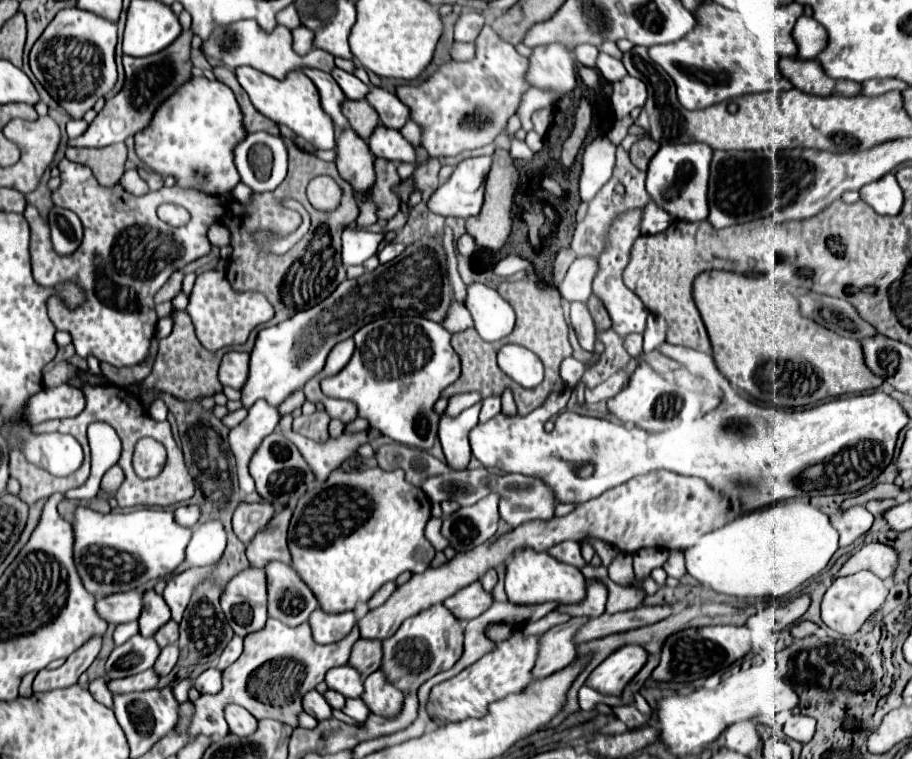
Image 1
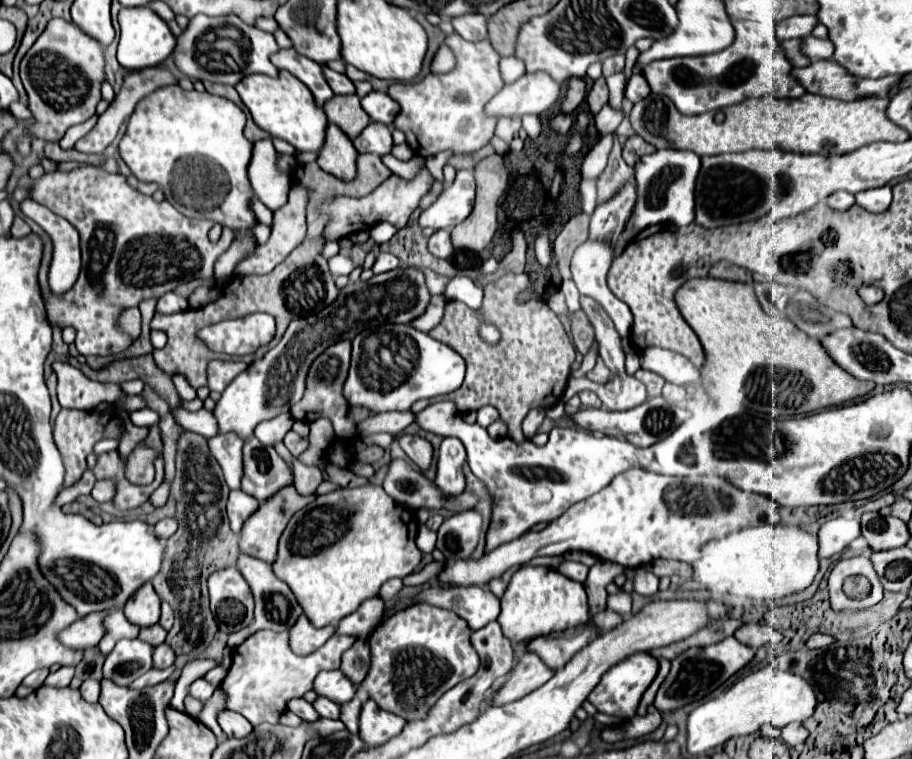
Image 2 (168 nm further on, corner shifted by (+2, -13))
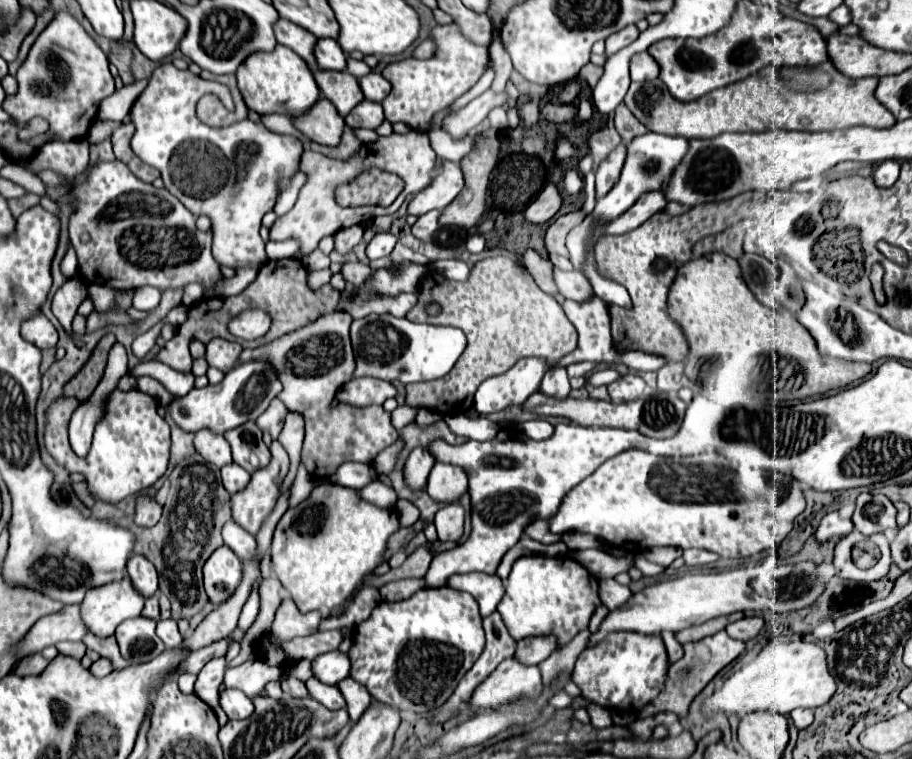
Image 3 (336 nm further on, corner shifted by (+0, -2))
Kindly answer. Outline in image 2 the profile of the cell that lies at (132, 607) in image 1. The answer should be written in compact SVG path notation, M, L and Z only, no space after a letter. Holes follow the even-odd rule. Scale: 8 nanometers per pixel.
M90 613L86 617L76 619L72 625L68 625L66 629L62 629L56 639L70 647L70 649L88 649L88 647L96 647L100 637L104 635L100 621L104 619L104 613Z

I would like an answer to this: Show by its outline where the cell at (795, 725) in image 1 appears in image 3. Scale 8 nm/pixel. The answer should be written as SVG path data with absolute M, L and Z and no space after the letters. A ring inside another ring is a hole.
M796 708L796 710L790 712L790 718L792 718L794 726L796 726L798 730L802 730L802 728L808 728L808 726L812 724L812 720L814 720L814 710L802 710L802 708Z

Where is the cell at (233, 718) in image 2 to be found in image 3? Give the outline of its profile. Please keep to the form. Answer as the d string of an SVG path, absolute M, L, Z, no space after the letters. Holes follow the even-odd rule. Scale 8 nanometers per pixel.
M222 690L220 706L230 720L244 720L254 712L252 700L240 690Z

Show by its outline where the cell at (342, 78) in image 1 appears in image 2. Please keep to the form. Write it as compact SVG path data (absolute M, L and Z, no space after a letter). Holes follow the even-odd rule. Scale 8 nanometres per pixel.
M324 67L324 77L326 77L326 81L334 93L338 93L338 95L356 93L354 83L344 73L338 73L338 71L332 71L330 67Z

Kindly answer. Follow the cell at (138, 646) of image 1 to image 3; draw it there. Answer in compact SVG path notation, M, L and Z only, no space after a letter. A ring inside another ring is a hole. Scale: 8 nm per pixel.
M130 618L116 628L120 654L130 664L146 664L164 652L162 640L154 634L156 622L148 618Z

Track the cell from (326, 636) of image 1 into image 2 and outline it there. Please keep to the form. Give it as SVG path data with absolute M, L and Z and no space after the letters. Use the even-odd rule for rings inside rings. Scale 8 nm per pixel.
M300 615L298 621L290 627L288 643L290 643L290 649L294 653L306 655L306 653L312 653L314 649L318 649L320 645L324 645L324 641L328 641L328 637L332 637L332 635L334 635L332 625L316 629L316 627L310 625L306 615Z

